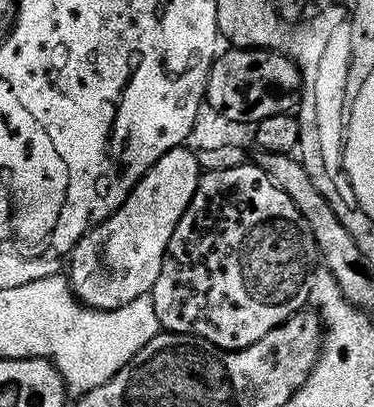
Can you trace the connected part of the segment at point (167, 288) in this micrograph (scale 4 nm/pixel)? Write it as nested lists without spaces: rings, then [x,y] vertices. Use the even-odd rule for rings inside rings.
[[[246,163],[234,170],[221,170],[206,172],[201,178],[201,185],[197,194],[190,203],[189,209],[182,217],[174,237],[170,241],[168,256],[165,259],[165,267],[162,269],[162,277],[152,291],[152,299],[157,308],[157,314],[161,320],[161,328],[166,333],[175,333],[182,337],[199,337],[203,341],[209,341],[212,345],[218,345],[221,349],[236,351],[246,349],[259,339],[271,335],[280,325],[286,325],[293,317],[306,308],[305,305],[313,297],[313,280],[317,277],[317,265],[319,269],[319,254],[317,240],[307,223],[307,219],[299,211],[299,207],[274,183],[273,178],[257,163]]]

